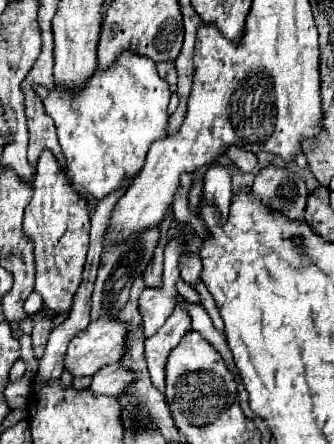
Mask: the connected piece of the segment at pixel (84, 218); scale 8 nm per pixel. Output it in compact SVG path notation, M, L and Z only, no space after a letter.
M46 151L38 161L38 173L34 177L34 195L26 207L24 233L34 241L36 261L36 287L48 309L66 313L72 307L76 289L82 283L82 267L88 253L88 229L90 211L88 203L74 193L56 157Z

